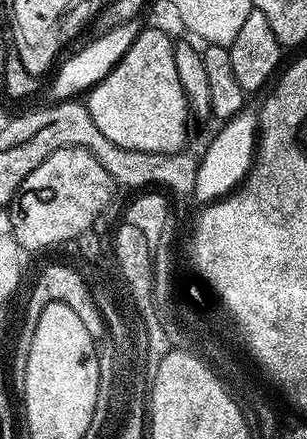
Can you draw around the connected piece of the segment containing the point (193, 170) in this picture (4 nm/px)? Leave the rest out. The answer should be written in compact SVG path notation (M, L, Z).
M66 100L66 107L59 107L54 103L54 111L48 111L48 119L54 119L46 129L42 129L38 135L34 135L28 145L22 145L22 149L26 147L24 153L28 153L28 157L32 157L32 165L40 167L40 163L44 163L40 153L46 151L56 152L56 147L67 149L68 147L80 147L86 149L100 163L100 167L104 167L104 171L108 171L108 175L114 180L115 186L126 189L134 189L138 191L143 188L144 183L148 183L154 179L160 179L161 183L171 194L184 195L184 187L186 187L186 175L197 175L199 158L190 154L190 151L179 151L177 153L149 153L148 151L136 151L135 149L125 149L116 143L112 143L112 139L108 139L104 135L104 131L100 131L100 127L96 127L96 123L92 119L89 108L85 104L82 105L81 100Z

